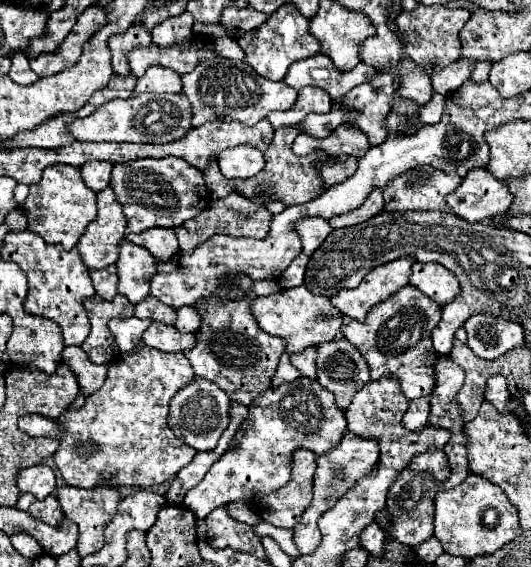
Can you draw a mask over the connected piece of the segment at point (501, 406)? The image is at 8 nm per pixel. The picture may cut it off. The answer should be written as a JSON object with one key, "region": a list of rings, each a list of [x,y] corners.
{"region":[[[495,375],[495,377],[491,377],[491,379],[487,381],[485,399],[487,399],[489,403],[493,403],[493,405],[497,407],[497,411],[499,411],[499,413],[505,413],[505,415],[509,415],[509,411],[507,411],[507,403],[509,403],[511,395],[509,395],[509,391],[507,391],[505,377],[501,377],[501,375]]]}

